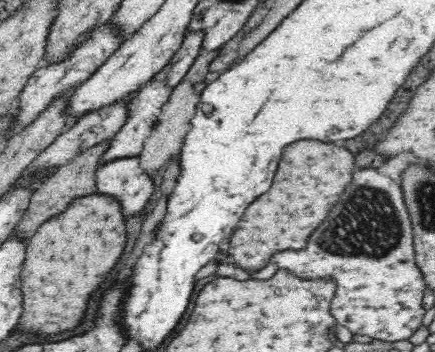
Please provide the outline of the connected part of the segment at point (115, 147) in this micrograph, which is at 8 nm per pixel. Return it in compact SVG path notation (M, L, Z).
M201 30L189 31L185 35L179 50L171 57L171 60L153 78L143 84L141 89L135 92L135 96L129 102L129 116L127 116L127 120L121 130L111 139L111 144L109 144L105 154L101 156L101 165L107 164L107 162L111 162L116 158L139 157L139 154L143 152L143 142L148 136L151 136L153 127L158 121L160 110L164 104L169 102L173 89L183 81L183 78L187 76L187 72L191 70L191 66L195 64L197 57L202 53L203 36L205 36L205 33L201 32Z

